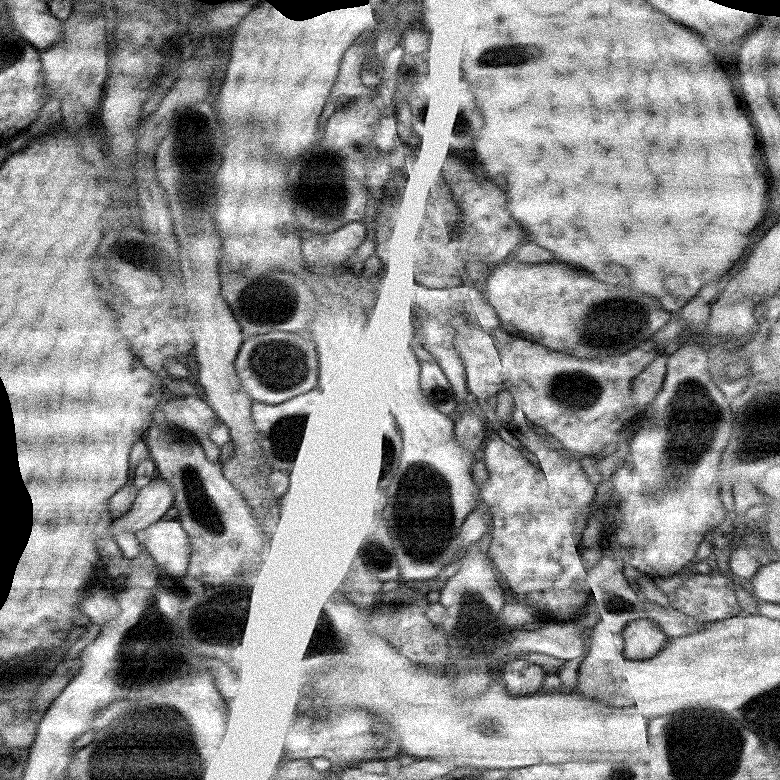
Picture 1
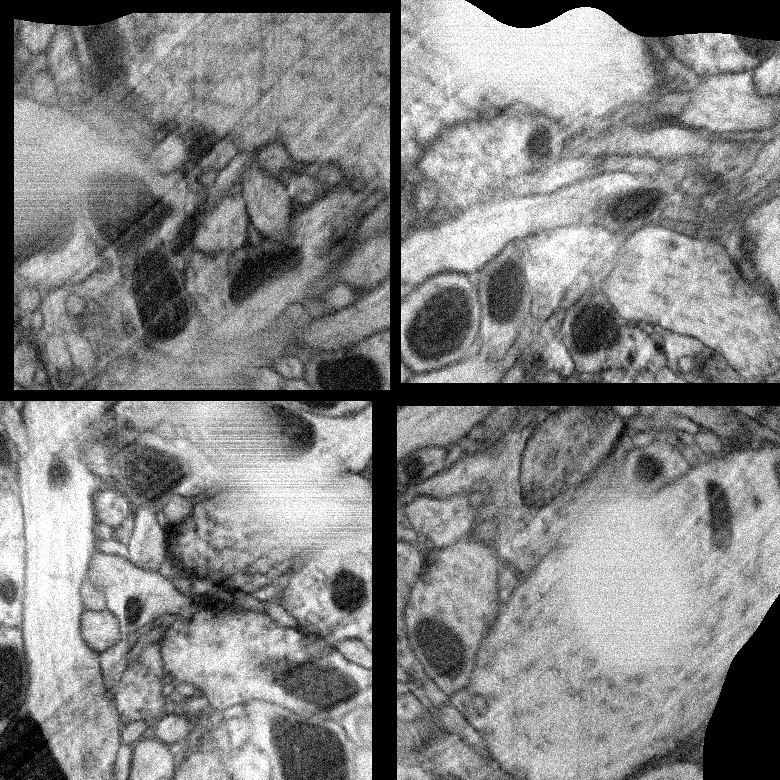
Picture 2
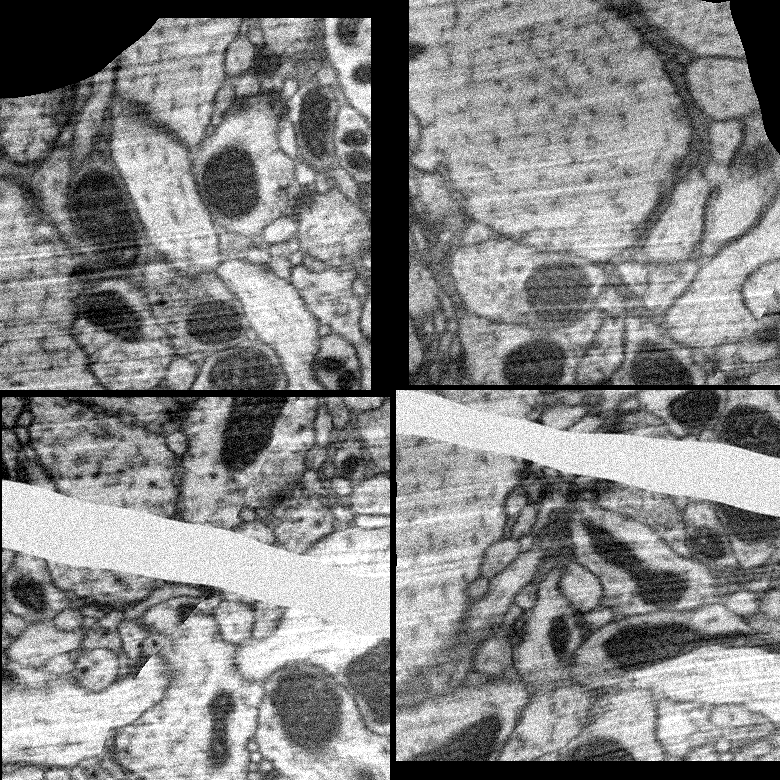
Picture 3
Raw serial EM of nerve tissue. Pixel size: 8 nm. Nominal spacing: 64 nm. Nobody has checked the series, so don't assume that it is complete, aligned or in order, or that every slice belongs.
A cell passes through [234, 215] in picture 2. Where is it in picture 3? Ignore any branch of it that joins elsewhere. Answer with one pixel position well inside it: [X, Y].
[577, 585]

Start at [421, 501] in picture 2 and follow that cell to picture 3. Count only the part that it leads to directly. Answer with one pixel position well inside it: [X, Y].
[419, 292]

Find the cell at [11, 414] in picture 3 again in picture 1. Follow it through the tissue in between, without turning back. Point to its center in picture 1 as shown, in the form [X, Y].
[470, 431]

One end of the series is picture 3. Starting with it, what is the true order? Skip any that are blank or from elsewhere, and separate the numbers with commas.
3, 1, 2

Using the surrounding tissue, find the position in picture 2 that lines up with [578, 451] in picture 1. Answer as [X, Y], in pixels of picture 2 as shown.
[289, 584]

